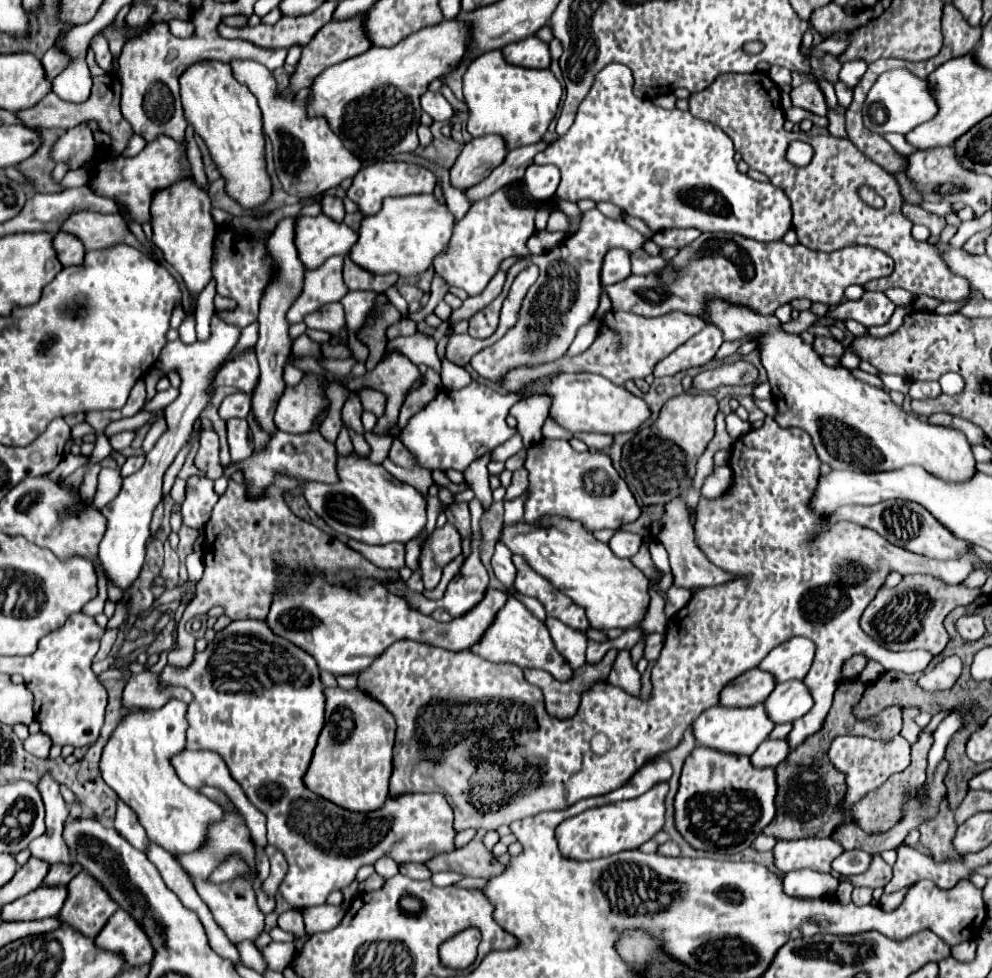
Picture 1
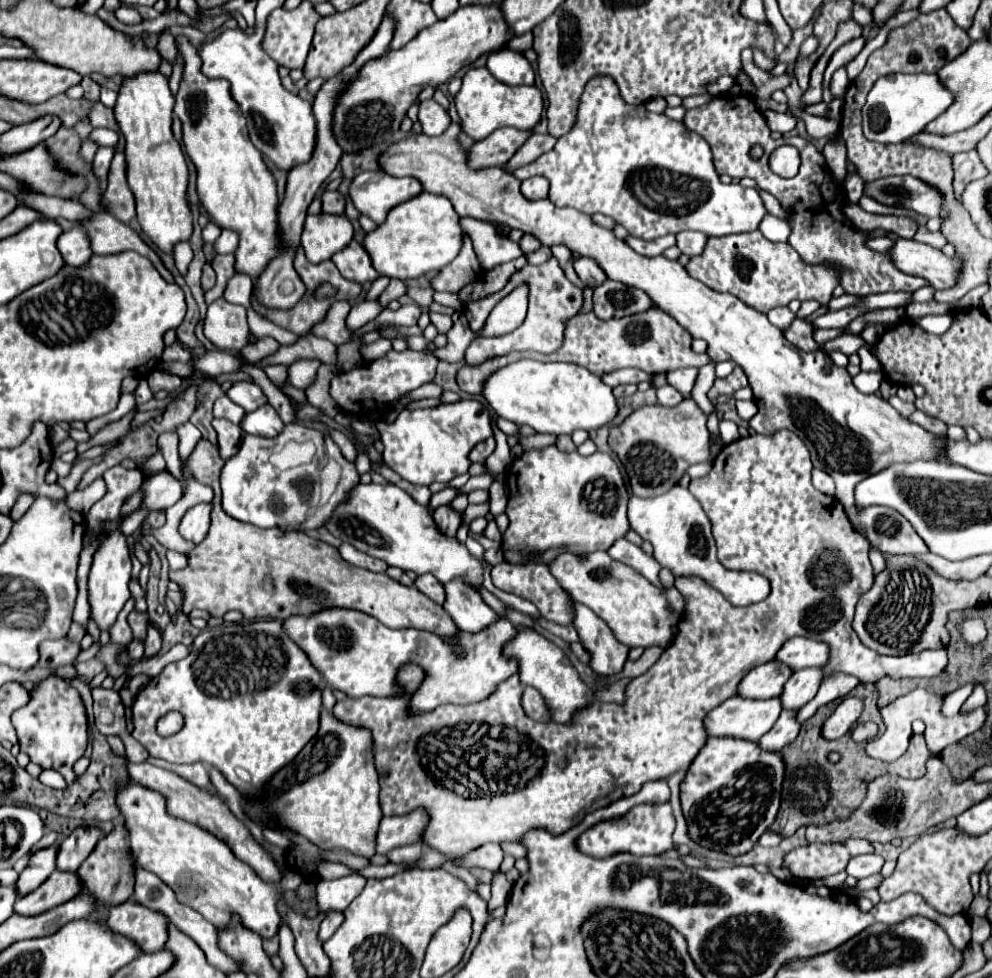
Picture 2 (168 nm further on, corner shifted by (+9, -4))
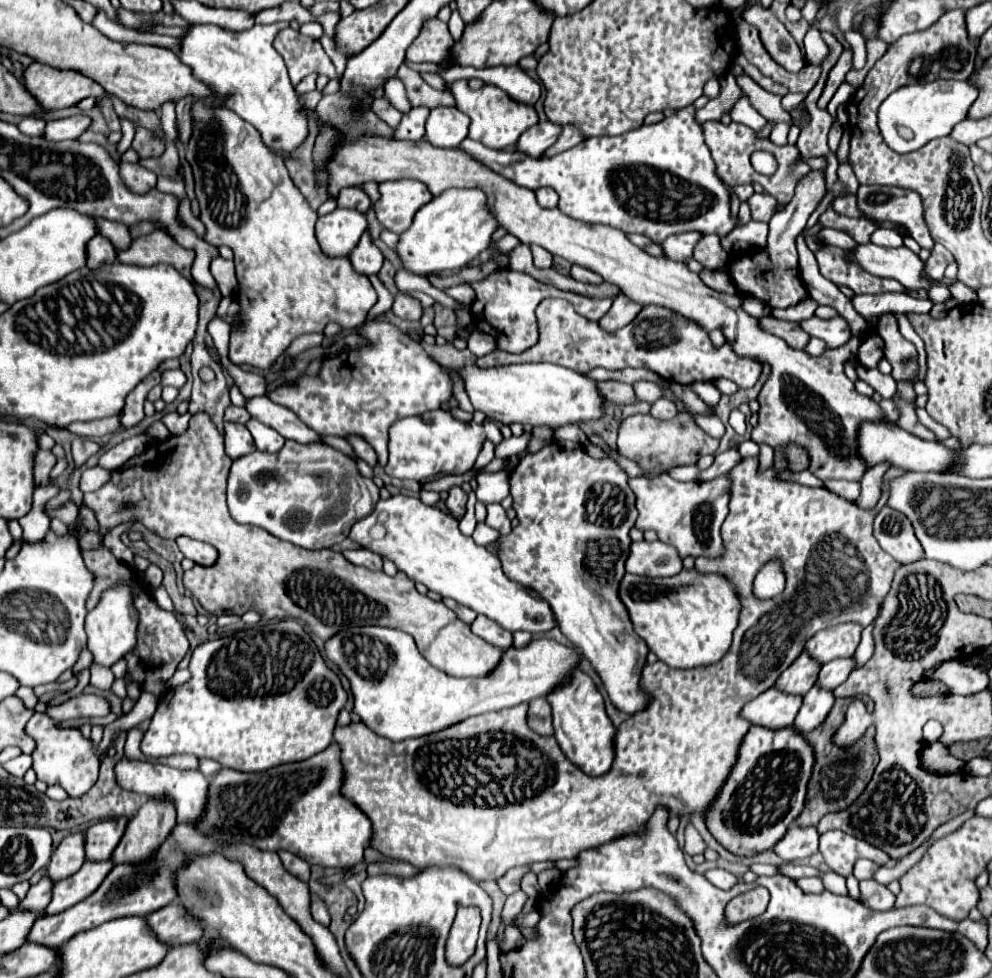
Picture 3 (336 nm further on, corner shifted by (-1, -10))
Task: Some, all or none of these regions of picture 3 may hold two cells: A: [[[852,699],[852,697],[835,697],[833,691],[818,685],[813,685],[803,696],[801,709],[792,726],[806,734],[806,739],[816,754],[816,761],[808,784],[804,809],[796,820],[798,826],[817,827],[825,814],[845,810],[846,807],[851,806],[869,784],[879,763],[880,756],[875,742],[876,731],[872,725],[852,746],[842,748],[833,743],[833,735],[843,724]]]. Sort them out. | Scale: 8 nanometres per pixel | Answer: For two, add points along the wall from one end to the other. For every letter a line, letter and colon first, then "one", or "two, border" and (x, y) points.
A: two, border (836, 697), (824, 720), (806, 735)

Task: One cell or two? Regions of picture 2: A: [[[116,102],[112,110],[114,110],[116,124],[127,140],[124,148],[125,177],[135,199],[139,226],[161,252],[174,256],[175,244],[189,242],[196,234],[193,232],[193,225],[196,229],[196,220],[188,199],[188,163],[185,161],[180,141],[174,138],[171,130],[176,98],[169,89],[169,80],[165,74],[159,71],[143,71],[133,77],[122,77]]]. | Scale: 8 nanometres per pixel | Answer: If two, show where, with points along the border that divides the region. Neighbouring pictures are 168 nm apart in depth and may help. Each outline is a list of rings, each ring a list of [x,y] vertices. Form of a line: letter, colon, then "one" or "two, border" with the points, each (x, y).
A: one

